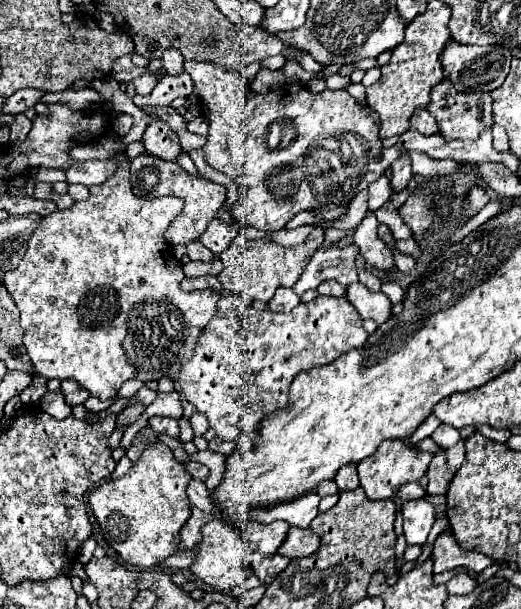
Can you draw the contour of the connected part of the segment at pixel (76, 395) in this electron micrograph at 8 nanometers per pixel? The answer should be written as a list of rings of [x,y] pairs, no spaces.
[[[63,380],[61,382],[61,392],[67,400],[67,404],[71,406],[77,406],[77,404],[83,404],[87,398],[89,398],[89,392],[85,388],[81,388],[77,382],[73,380]]]

